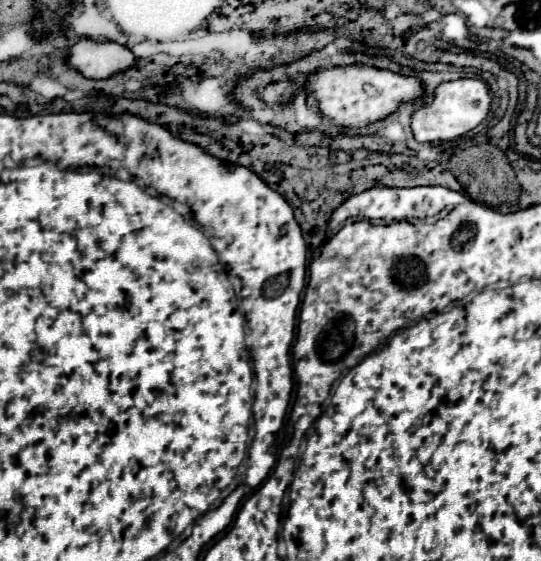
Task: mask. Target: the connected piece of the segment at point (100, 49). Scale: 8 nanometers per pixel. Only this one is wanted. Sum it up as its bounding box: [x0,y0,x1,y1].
[68,38,134,80]

